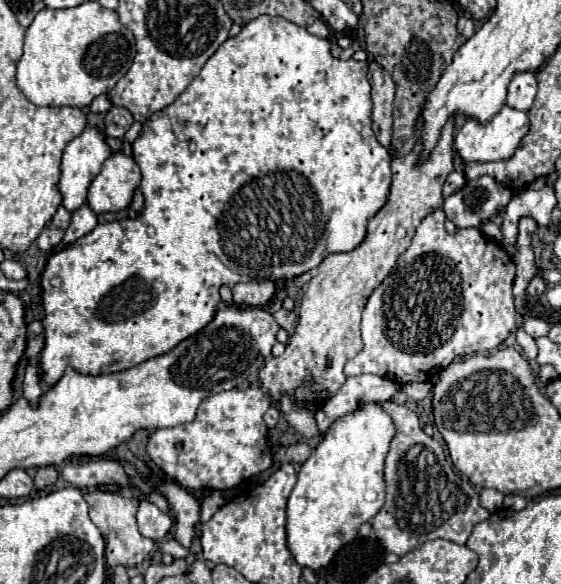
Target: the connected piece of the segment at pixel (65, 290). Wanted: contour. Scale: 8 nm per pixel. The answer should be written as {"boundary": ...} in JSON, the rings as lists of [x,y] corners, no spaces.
{"boundary":[[[259,16],[247,22],[237,36],[227,38],[217,52],[205,62],[199,76],[187,90],[165,110],[153,114],[133,142],[133,158],[141,168],[139,190],[145,196],[145,210],[139,218],[97,224],[93,232],[79,238],[75,244],[51,254],[41,274],[43,288],[43,336],[45,348],[39,354],[43,370],[43,384],[59,382],[63,370],[71,366],[81,374],[111,374],[137,366],[149,358],[173,350],[181,340],[195,334],[213,320],[219,300],[219,286],[235,286],[251,278],[265,278],[271,282],[291,280],[321,264],[327,254],[349,252],[357,248],[367,232],[367,220],[385,204],[391,186],[391,154],[381,146],[371,130],[371,84],[367,78],[367,62],[353,58],[339,60],[329,52],[329,40],[309,34],[305,28],[287,22],[279,16]]]}

